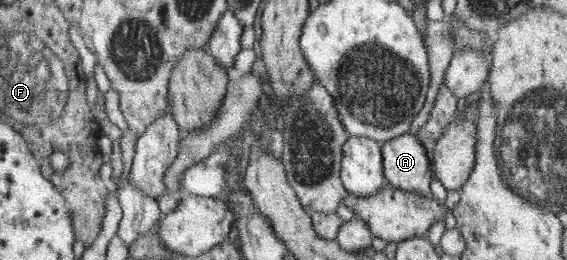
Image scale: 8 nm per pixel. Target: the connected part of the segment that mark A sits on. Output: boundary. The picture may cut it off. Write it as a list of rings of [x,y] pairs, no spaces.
[[[409,133],[383,144],[385,177],[393,187],[433,197],[431,162],[425,144]]]

